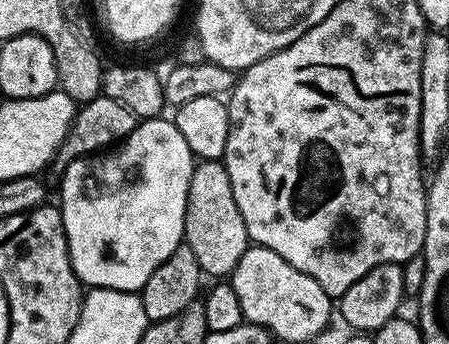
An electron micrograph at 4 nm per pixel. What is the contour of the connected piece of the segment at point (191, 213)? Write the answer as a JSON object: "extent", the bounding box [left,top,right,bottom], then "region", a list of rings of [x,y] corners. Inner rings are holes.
{"extent":[184,160,250,280],"region":[[[200,160],[195,163],[192,183],[186,200],[184,217],[184,242],[194,252],[201,271],[205,275],[213,274],[213,279],[220,280],[231,275],[232,270],[248,251],[250,239],[242,212],[234,200],[234,188],[230,188],[230,176],[223,161]]]}

